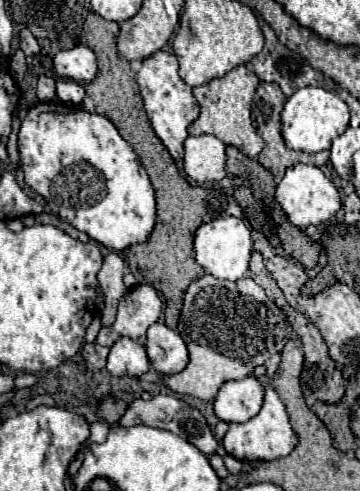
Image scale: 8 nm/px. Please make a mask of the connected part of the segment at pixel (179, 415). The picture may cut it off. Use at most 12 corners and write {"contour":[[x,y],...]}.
{"contour":[[172,395],[136,399],[120,425],[172,431],[218,453],[204,415]]}

